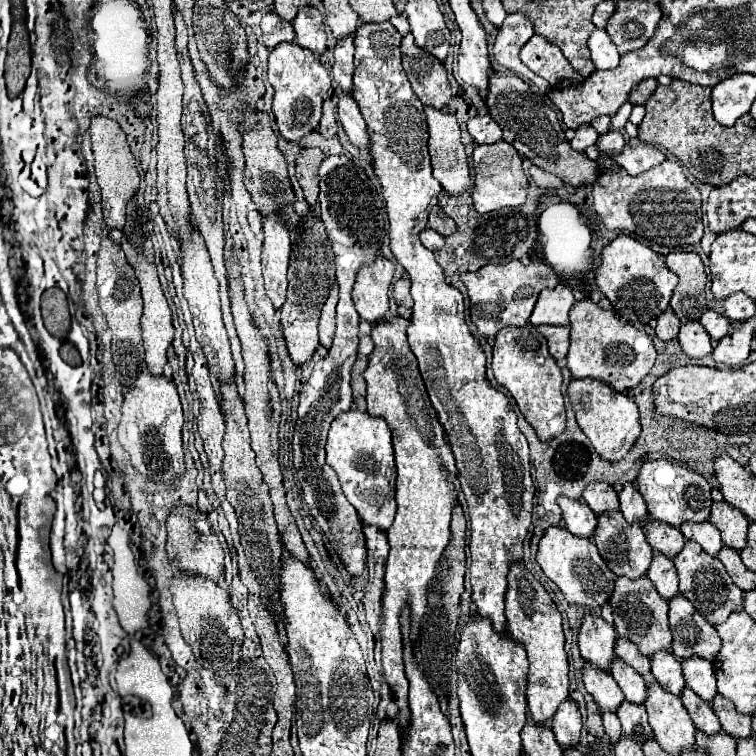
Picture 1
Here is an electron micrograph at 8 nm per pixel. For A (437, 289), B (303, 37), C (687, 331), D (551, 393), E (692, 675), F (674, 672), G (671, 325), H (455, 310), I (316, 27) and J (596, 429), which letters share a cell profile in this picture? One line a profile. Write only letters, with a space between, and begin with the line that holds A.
A H
B I
C
D
E
F
G
J

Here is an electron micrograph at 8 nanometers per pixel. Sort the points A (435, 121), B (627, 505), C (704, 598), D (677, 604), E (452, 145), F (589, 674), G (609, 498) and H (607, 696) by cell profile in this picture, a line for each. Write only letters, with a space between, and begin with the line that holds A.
A E
B
C
D
F H
G

